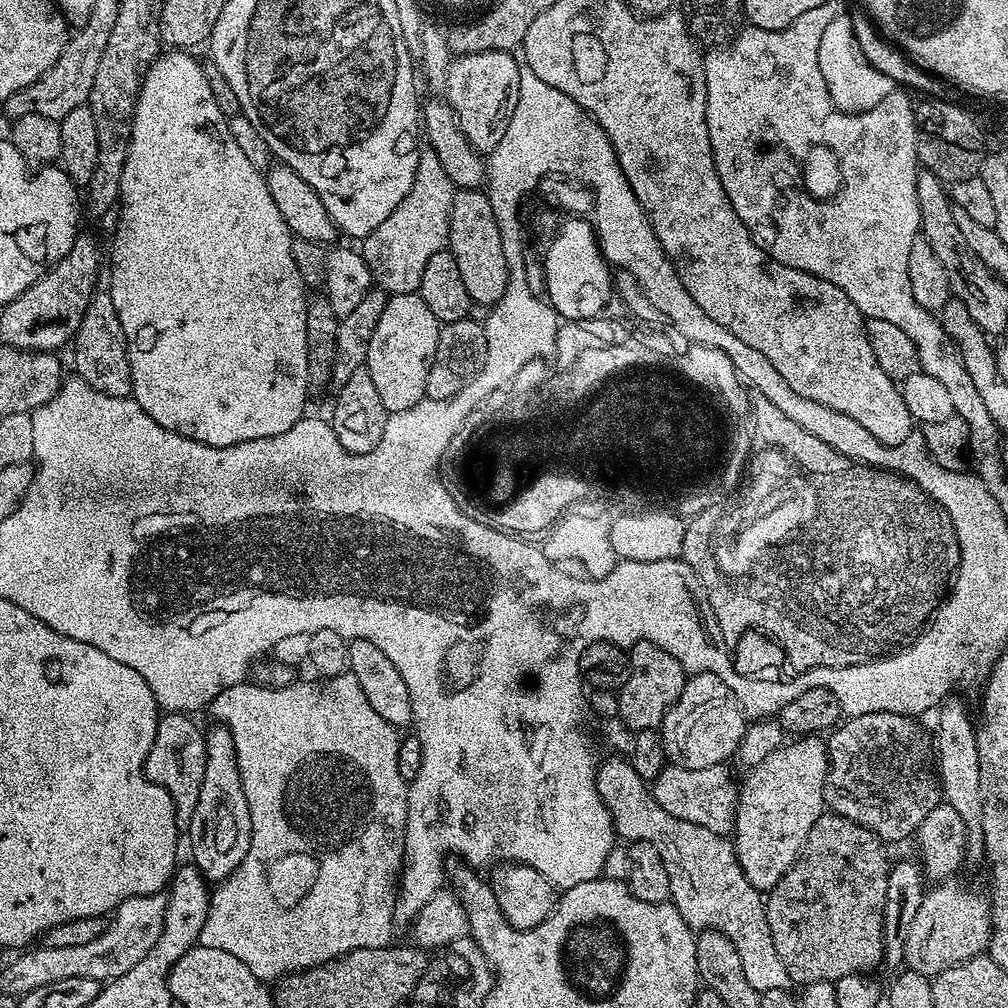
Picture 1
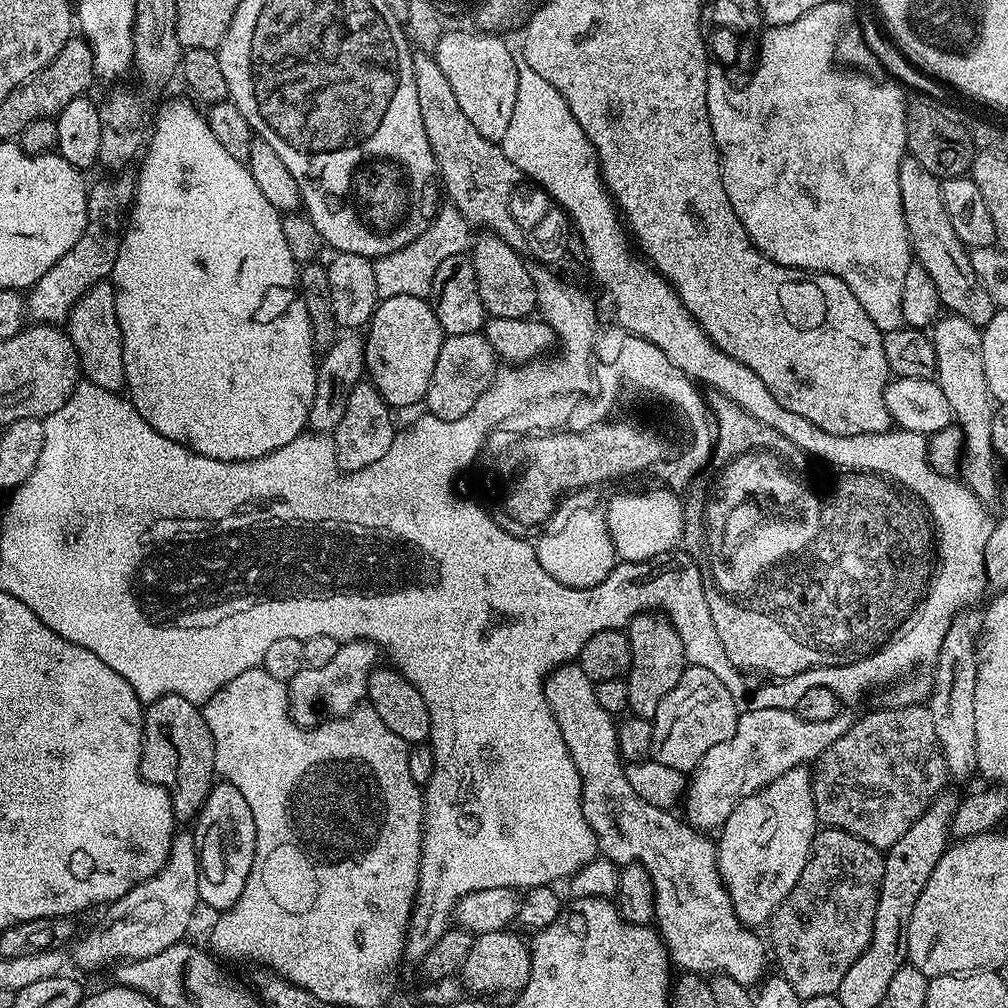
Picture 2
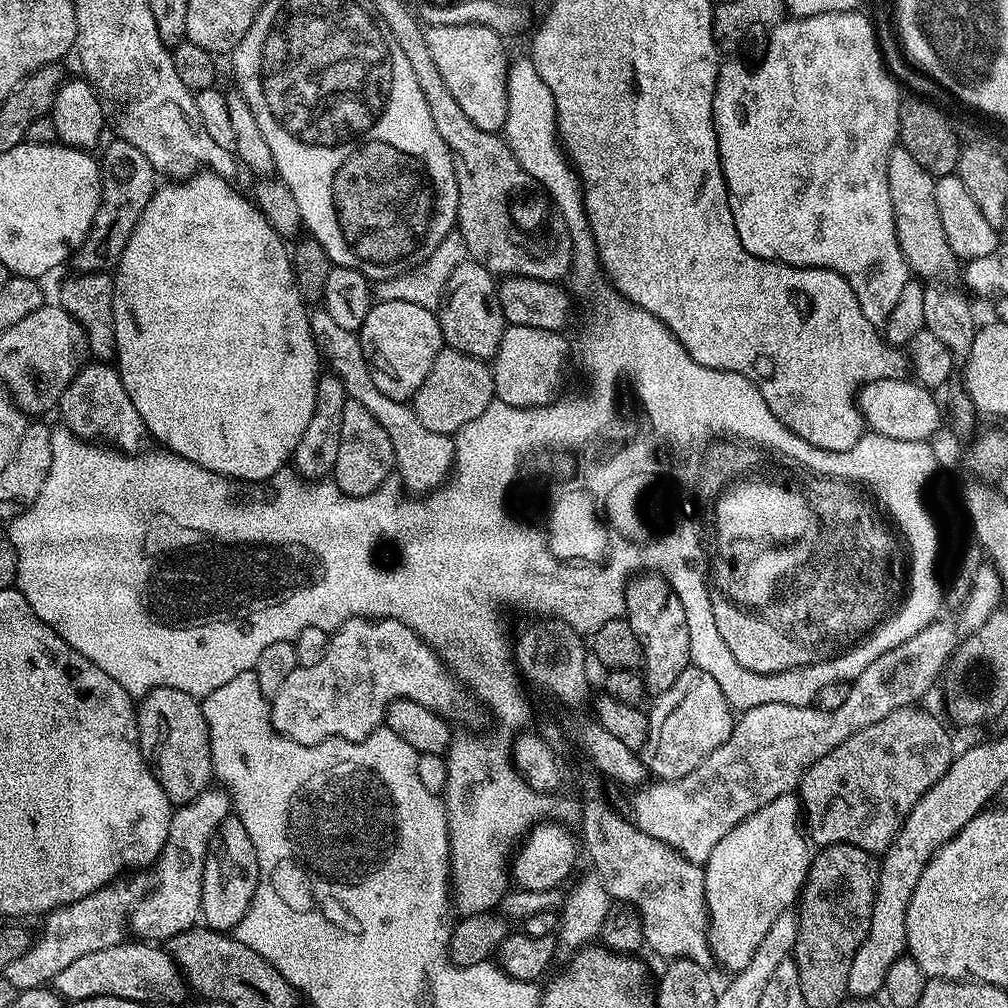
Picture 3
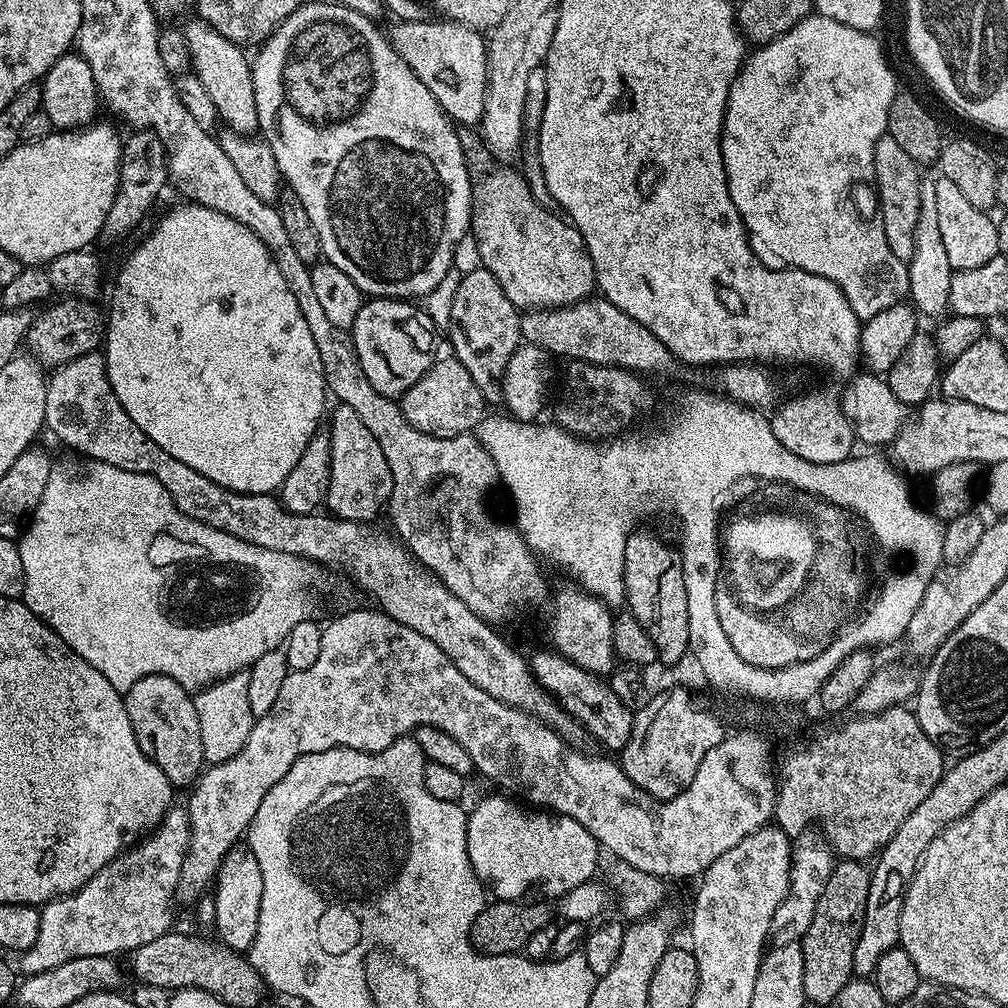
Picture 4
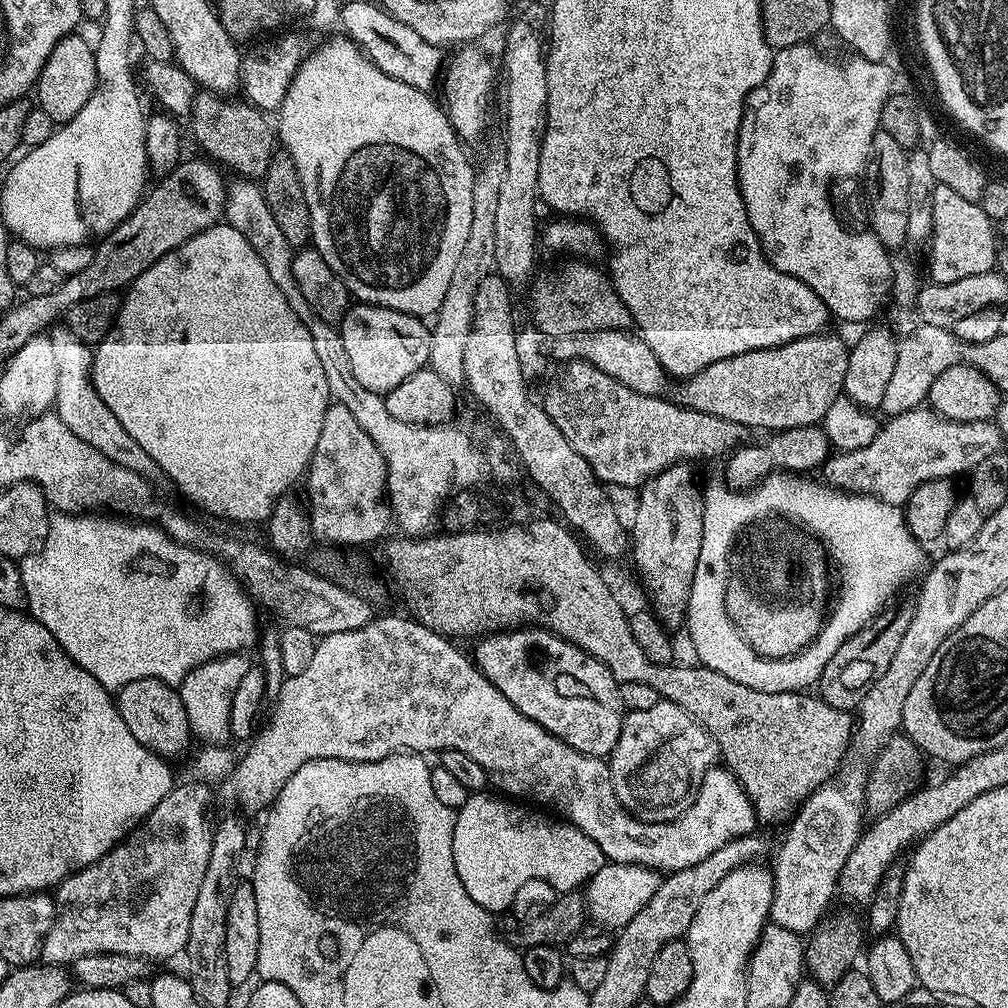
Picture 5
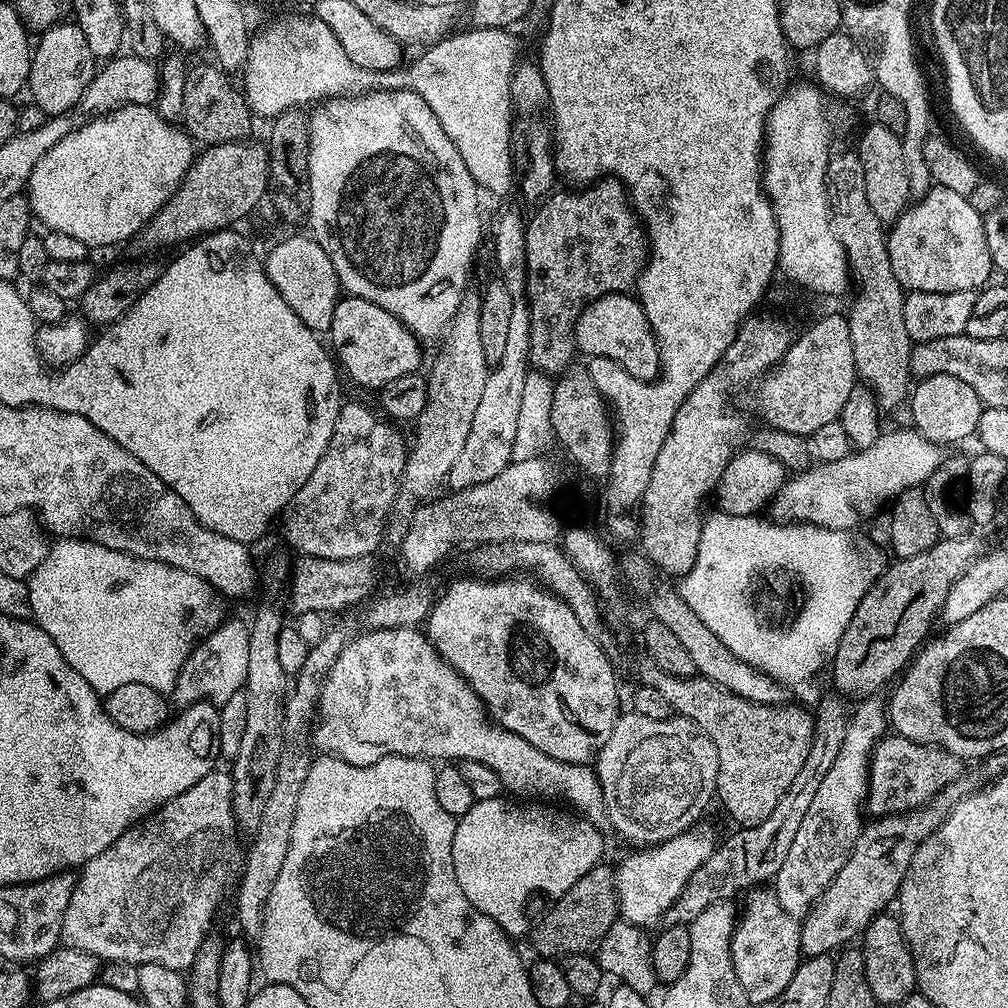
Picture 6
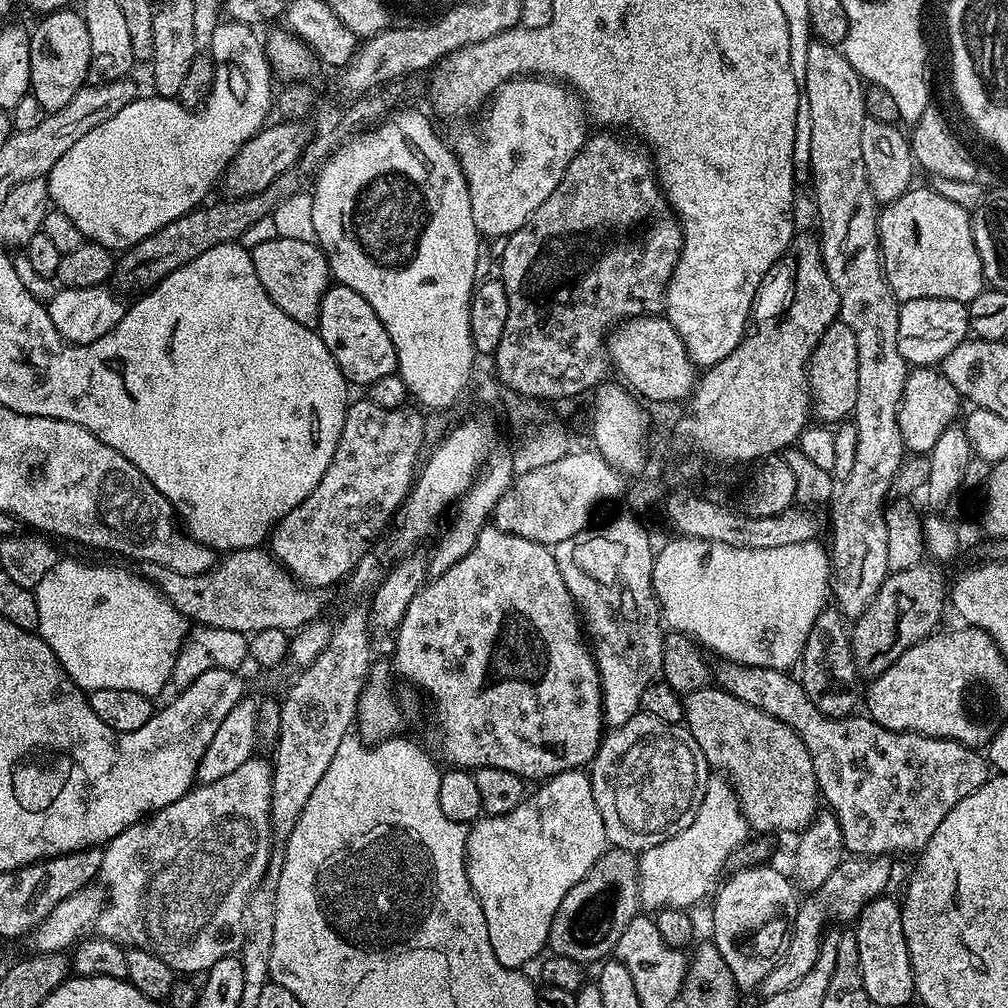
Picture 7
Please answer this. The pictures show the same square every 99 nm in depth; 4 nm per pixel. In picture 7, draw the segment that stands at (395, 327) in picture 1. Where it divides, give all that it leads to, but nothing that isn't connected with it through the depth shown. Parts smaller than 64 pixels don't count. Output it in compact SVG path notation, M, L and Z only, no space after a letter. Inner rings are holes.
M333 283L324 291L318 331L326 350L330 350L334 362L338 362L349 385L367 386L397 371L394 342L390 342L386 326L382 326L370 302L366 302L362 294L350 290L350 286Z

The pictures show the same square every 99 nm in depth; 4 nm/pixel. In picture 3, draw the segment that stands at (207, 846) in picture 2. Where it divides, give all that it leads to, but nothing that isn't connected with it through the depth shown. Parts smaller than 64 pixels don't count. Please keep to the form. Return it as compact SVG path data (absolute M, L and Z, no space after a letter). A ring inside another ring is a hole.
M230 814L220 823L212 845L208 847L200 903L203 923L216 932L231 933L238 922L242 922L246 910L250 910L250 902L257 886L258 854L254 854L254 842L250 842L250 834L246 834L246 826L242 826L239 815Z

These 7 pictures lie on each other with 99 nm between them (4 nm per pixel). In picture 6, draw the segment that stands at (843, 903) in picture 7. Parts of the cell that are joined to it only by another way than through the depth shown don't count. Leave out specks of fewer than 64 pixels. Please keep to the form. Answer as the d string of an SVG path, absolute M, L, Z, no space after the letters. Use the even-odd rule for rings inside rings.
M961 778L947 784L933 800L912 812L873 819L873 824L869 828L867 825L856 839L850 858L846 858L846 866L838 870L834 882L826 886L816 903L809 908L807 916L803 917L800 925L801 953L808 958L827 956L852 942L847 940L855 936L857 939L864 933L868 923L881 915L891 900L893 903L899 897L904 875L918 846L922 846L922 842L926 842L926 838L942 826L945 818L952 813L952 807L973 788L974 784L967 778Z

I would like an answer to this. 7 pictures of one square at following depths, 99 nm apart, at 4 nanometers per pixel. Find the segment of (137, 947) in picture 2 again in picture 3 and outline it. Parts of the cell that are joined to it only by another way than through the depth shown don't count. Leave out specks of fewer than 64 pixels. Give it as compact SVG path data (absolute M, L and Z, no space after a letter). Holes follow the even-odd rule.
M209 787L188 804L173 811L166 846L154 865L156 881L151 881L144 897L132 908L130 932L144 942L167 942L201 919L202 874L208 857L208 847L220 829L220 823L230 815L230 796L219 787Z

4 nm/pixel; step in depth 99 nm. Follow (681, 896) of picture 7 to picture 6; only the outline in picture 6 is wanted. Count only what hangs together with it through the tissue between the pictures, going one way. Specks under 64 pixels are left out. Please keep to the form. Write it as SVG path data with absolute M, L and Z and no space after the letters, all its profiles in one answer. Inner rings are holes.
M698 829L684 832L666 841L666 843L636 850L636 853L626 857L619 867L615 867L616 898L621 919L630 921L631 924L645 927L658 916L663 917L669 908L673 906L675 901L681 896L685 886L687 886L689 879L708 860L716 847L716 839L714 840L708 831Z

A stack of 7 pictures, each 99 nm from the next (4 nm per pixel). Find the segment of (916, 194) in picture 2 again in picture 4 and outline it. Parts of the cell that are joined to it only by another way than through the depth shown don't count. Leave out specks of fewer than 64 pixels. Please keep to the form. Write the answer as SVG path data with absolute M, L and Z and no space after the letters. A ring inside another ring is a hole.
M885 134L878 142L878 146L874 148L872 171L874 181L876 180L876 196L880 199L879 227L883 228L886 234L886 242L890 242L890 250L894 250L894 255L907 262L912 258L914 233L918 226L918 190L920 189L920 177L922 175L921 165L916 164L914 158L910 158L910 154L906 154L906 150L902 150L902 146L898 146L898 142L894 142L894 138Z

